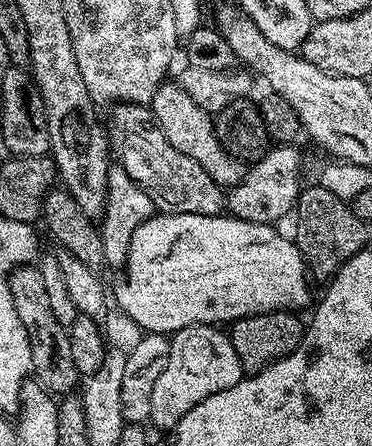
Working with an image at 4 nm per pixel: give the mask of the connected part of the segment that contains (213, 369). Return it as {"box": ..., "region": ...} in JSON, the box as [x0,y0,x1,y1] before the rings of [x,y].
{"box":[149,326,243,427],"region":[[[188,326],[169,338],[167,368],[163,368],[151,392],[149,422],[152,425],[175,427],[195,404],[241,382],[243,371],[232,337],[221,330],[224,329],[217,326]]]}

